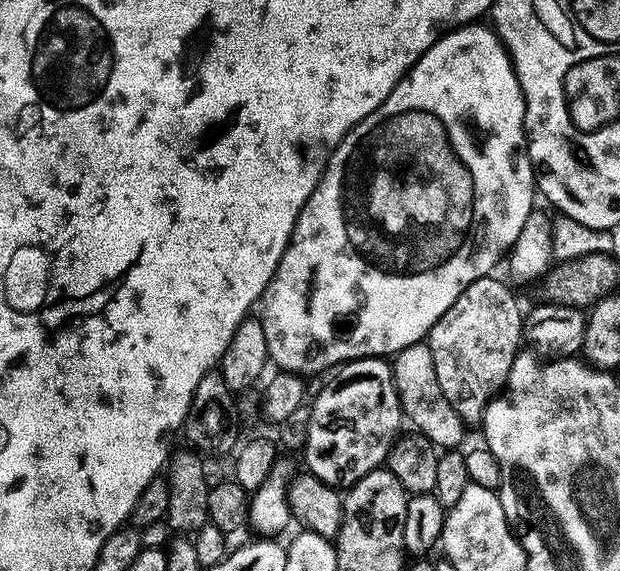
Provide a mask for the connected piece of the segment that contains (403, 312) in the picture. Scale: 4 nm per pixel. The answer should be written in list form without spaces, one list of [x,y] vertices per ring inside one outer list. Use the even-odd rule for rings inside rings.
[[[464,23],[453,33],[441,36],[425,51],[419,59],[414,62],[411,69],[405,73],[404,78],[397,83],[394,91],[390,91],[390,95],[378,108],[370,115],[366,115],[366,119],[362,119],[355,127],[350,130],[346,136],[341,139],[339,145],[332,151],[331,157],[328,159],[327,165],[324,167],[324,174],[320,177],[318,187],[314,187],[314,191],[310,195],[310,199],[306,199],[306,203],[302,207],[302,211],[298,215],[298,219],[294,223],[294,231],[292,237],[288,241],[286,251],[282,255],[282,259],[278,263],[278,267],[274,271],[274,275],[270,279],[270,283],[264,289],[264,295],[258,302],[258,317],[262,323],[262,327],[266,331],[266,347],[268,348],[268,356],[273,362],[276,361],[281,370],[289,373],[306,374],[316,373],[319,369],[331,370],[333,367],[339,366],[341,363],[357,361],[360,357],[383,357],[400,353],[404,348],[410,347],[411,344],[418,344],[427,338],[428,333],[434,327],[434,323],[438,323],[438,319],[446,310],[452,306],[454,299],[458,299],[458,295],[462,295],[462,291],[466,291],[466,287],[470,283],[474,283],[480,277],[487,277],[493,272],[492,269],[496,264],[501,264],[502,255],[507,254],[512,248],[512,244],[518,239],[518,235],[522,231],[522,227],[526,223],[526,219],[533,213],[535,201],[538,201],[538,186],[536,184],[536,171],[532,167],[532,160],[528,157],[528,138],[524,131],[524,96],[520,90],[520,84],[516,78],[516,72],[512,66],[512,58],[509,57],[507,49],[504,47],[503,41],[500,39],[499,33],[495,28],[489,27],[487,24],[476,25],[480,23]]]

